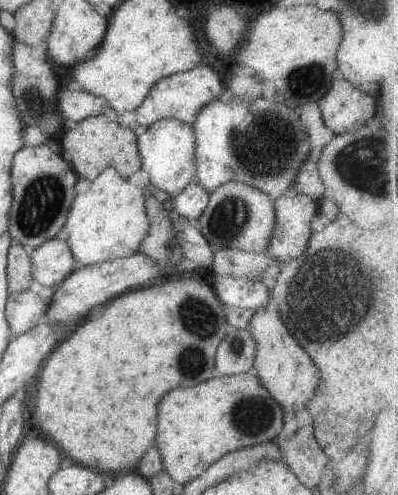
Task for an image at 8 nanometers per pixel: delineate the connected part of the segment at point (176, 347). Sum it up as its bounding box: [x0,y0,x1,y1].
[38,275,229,475]

